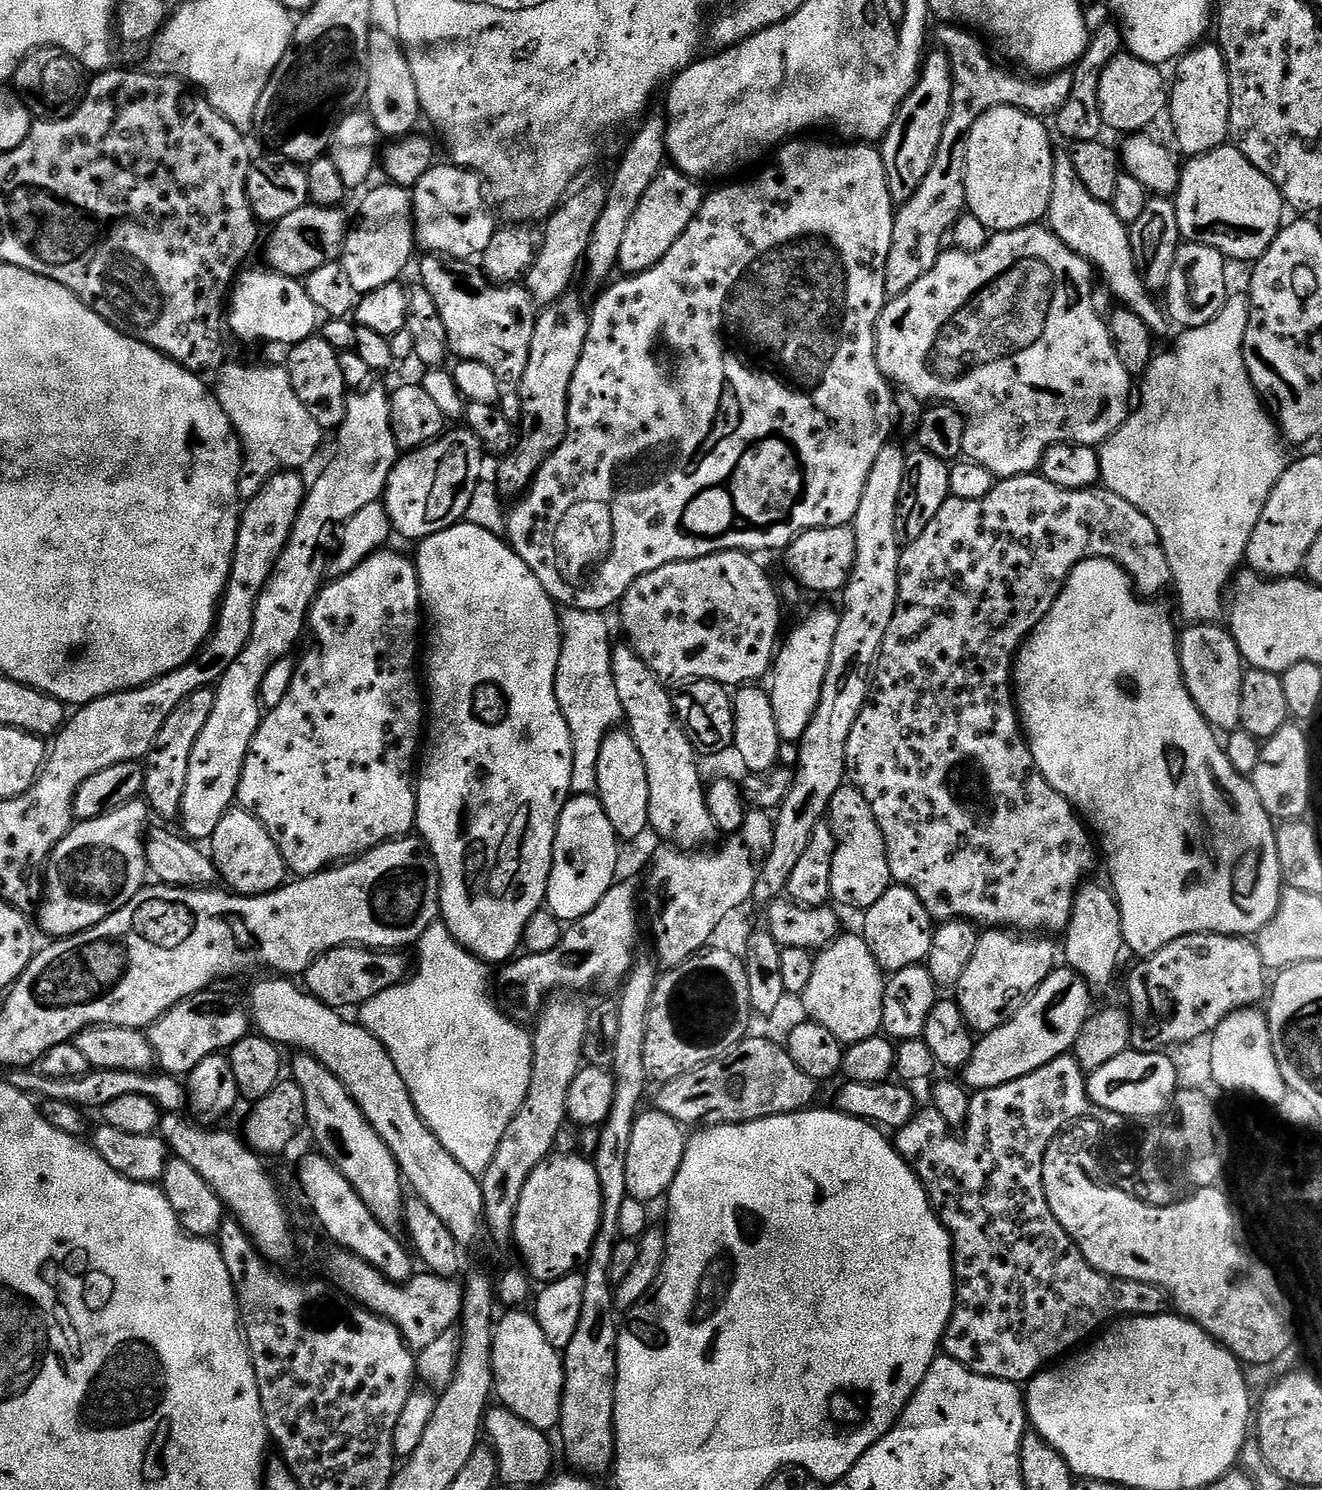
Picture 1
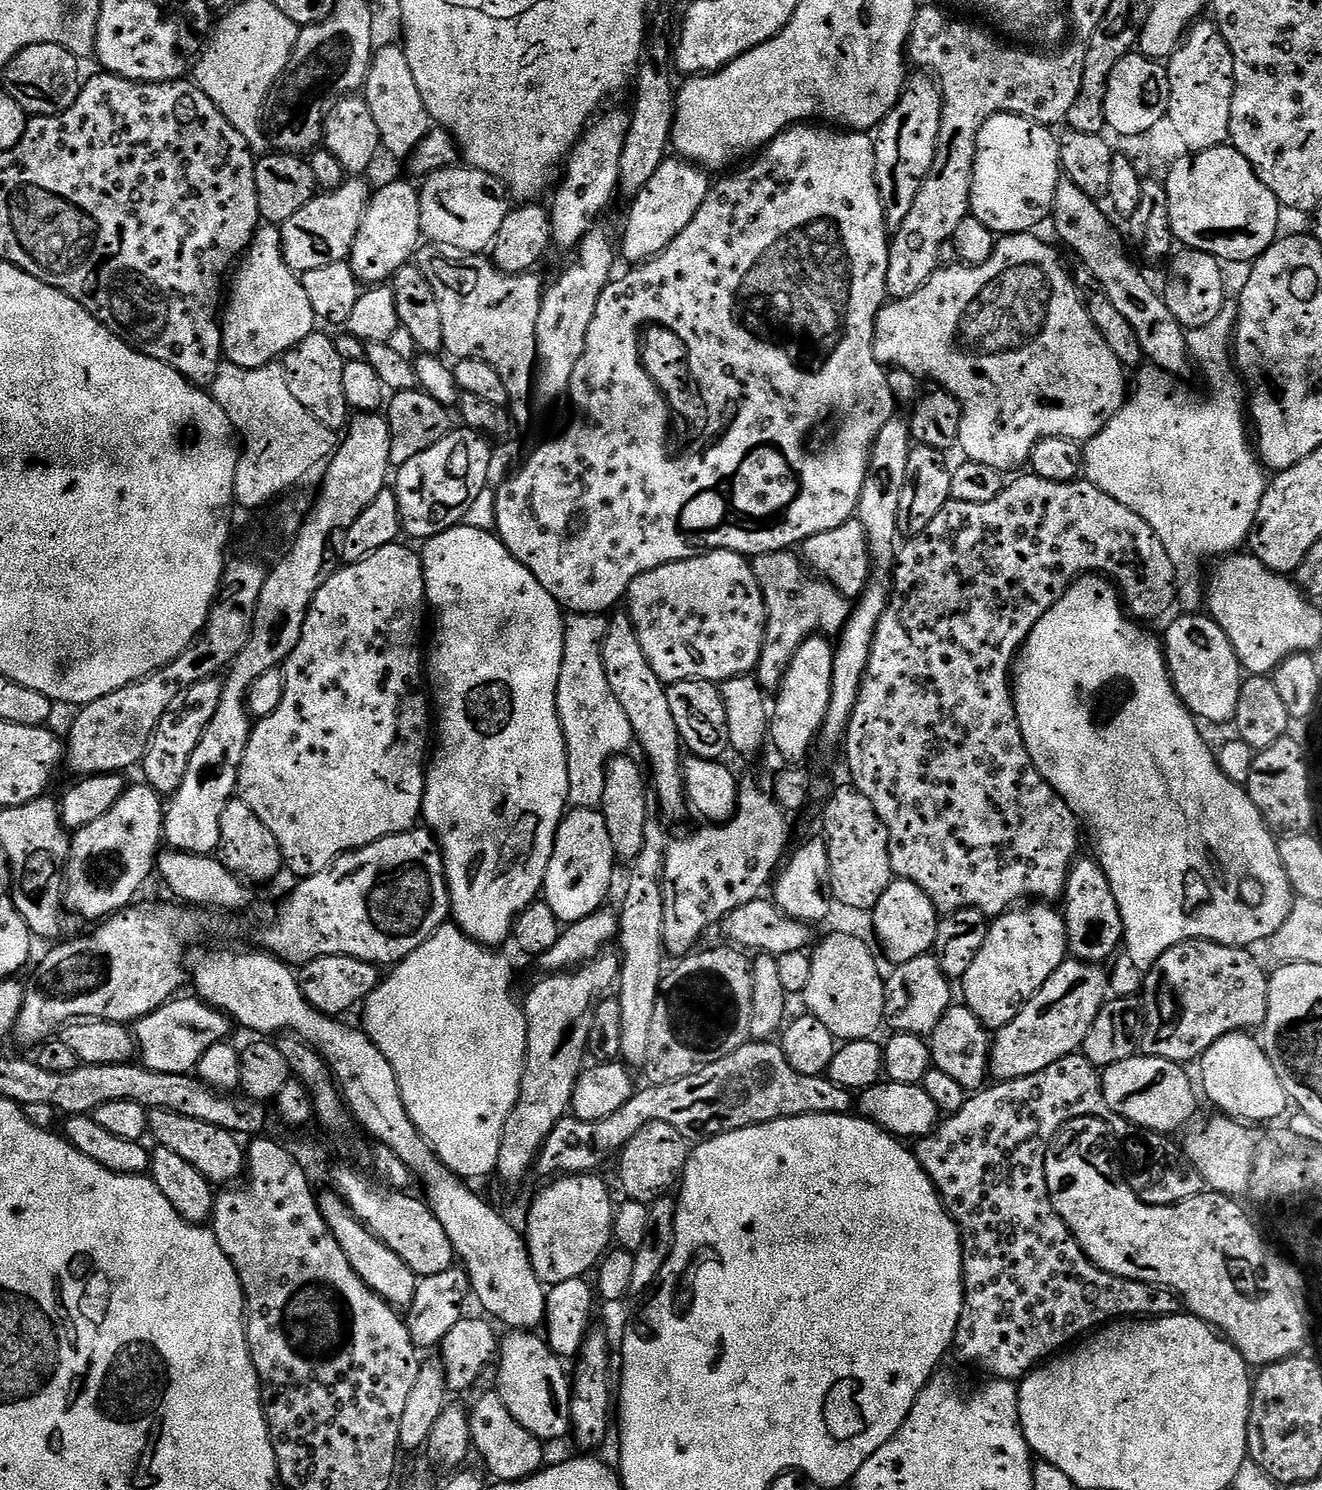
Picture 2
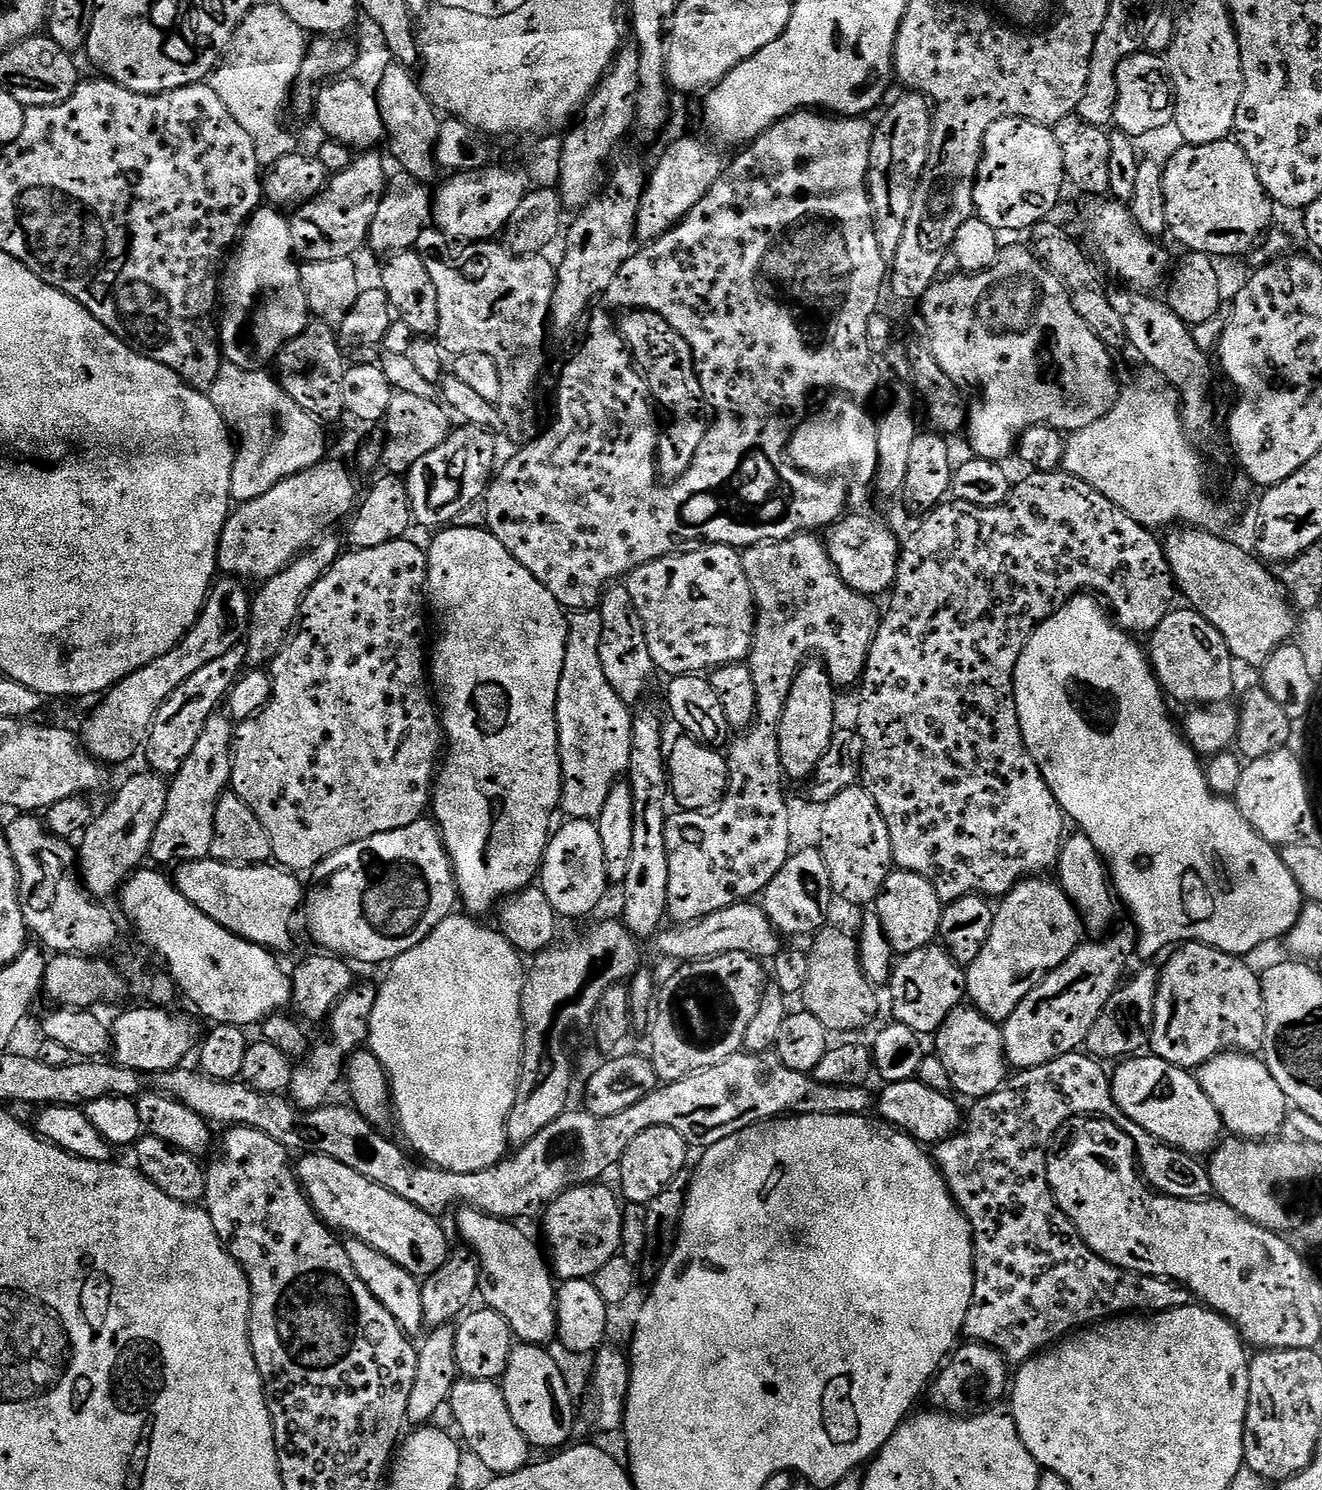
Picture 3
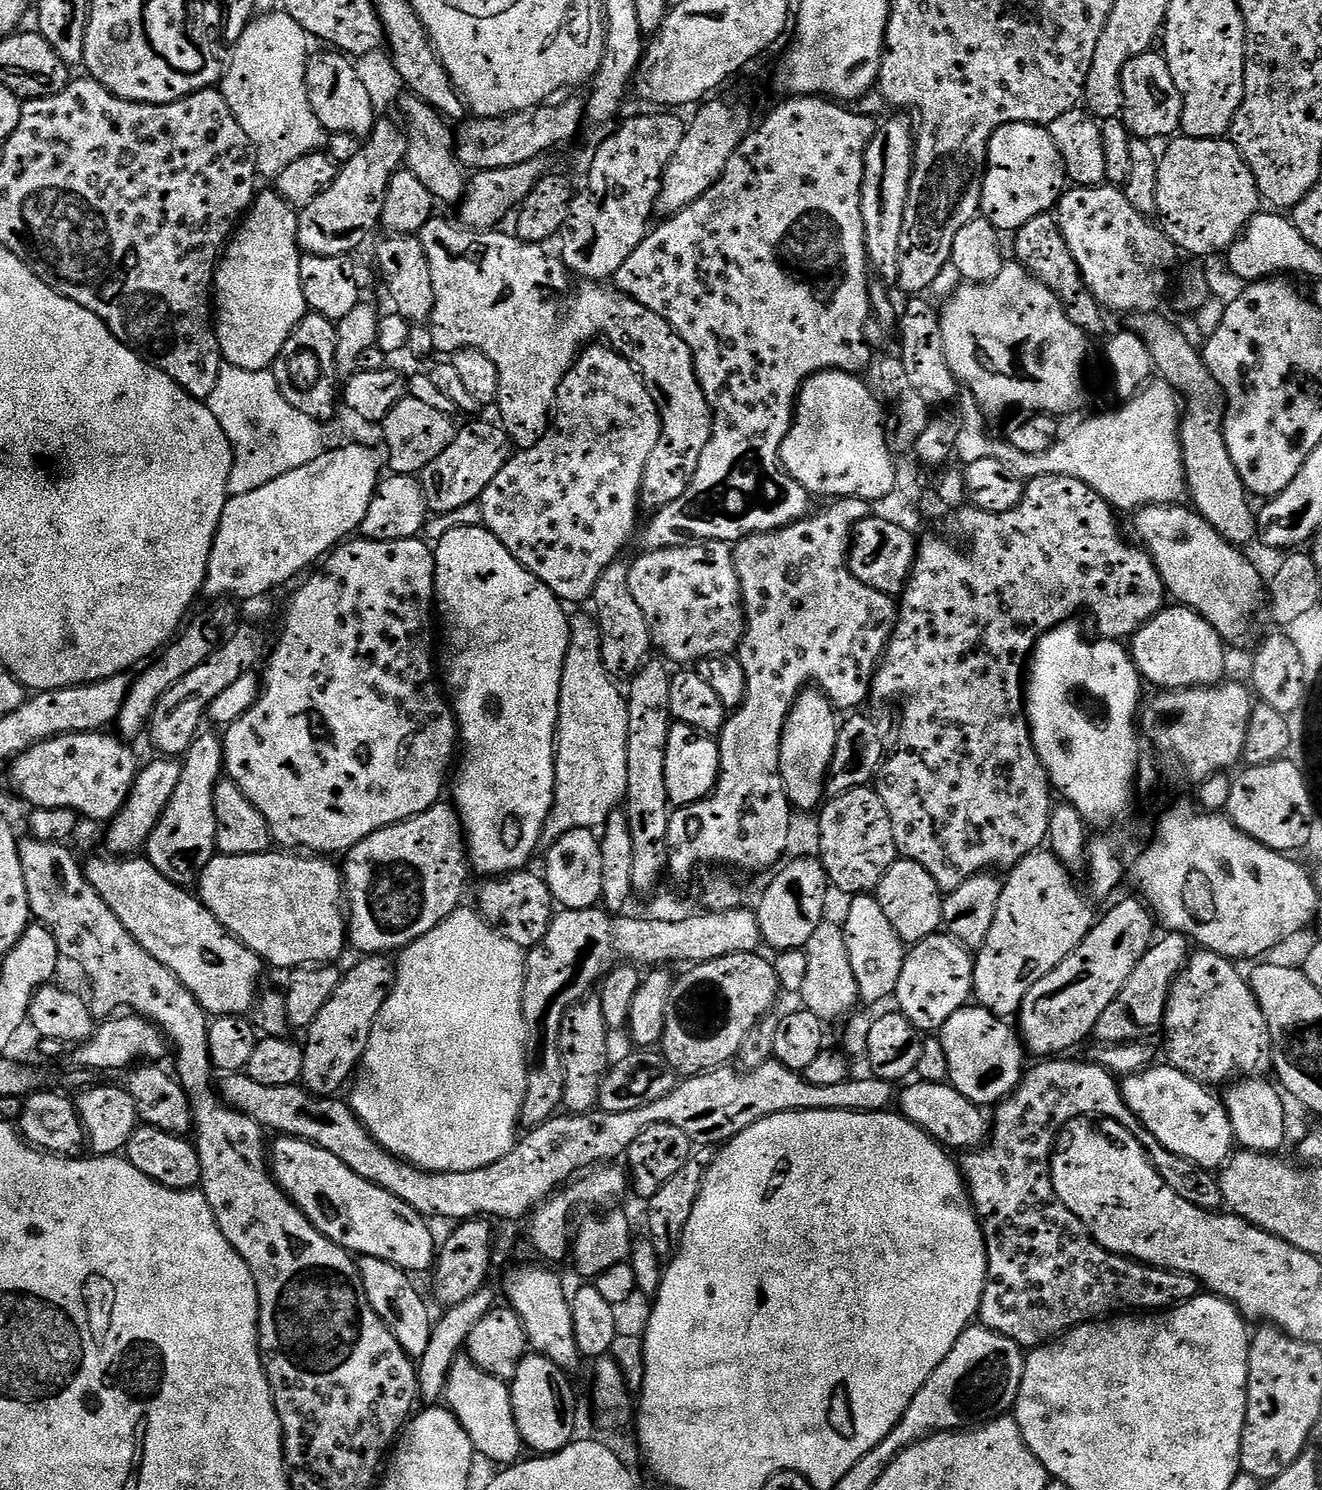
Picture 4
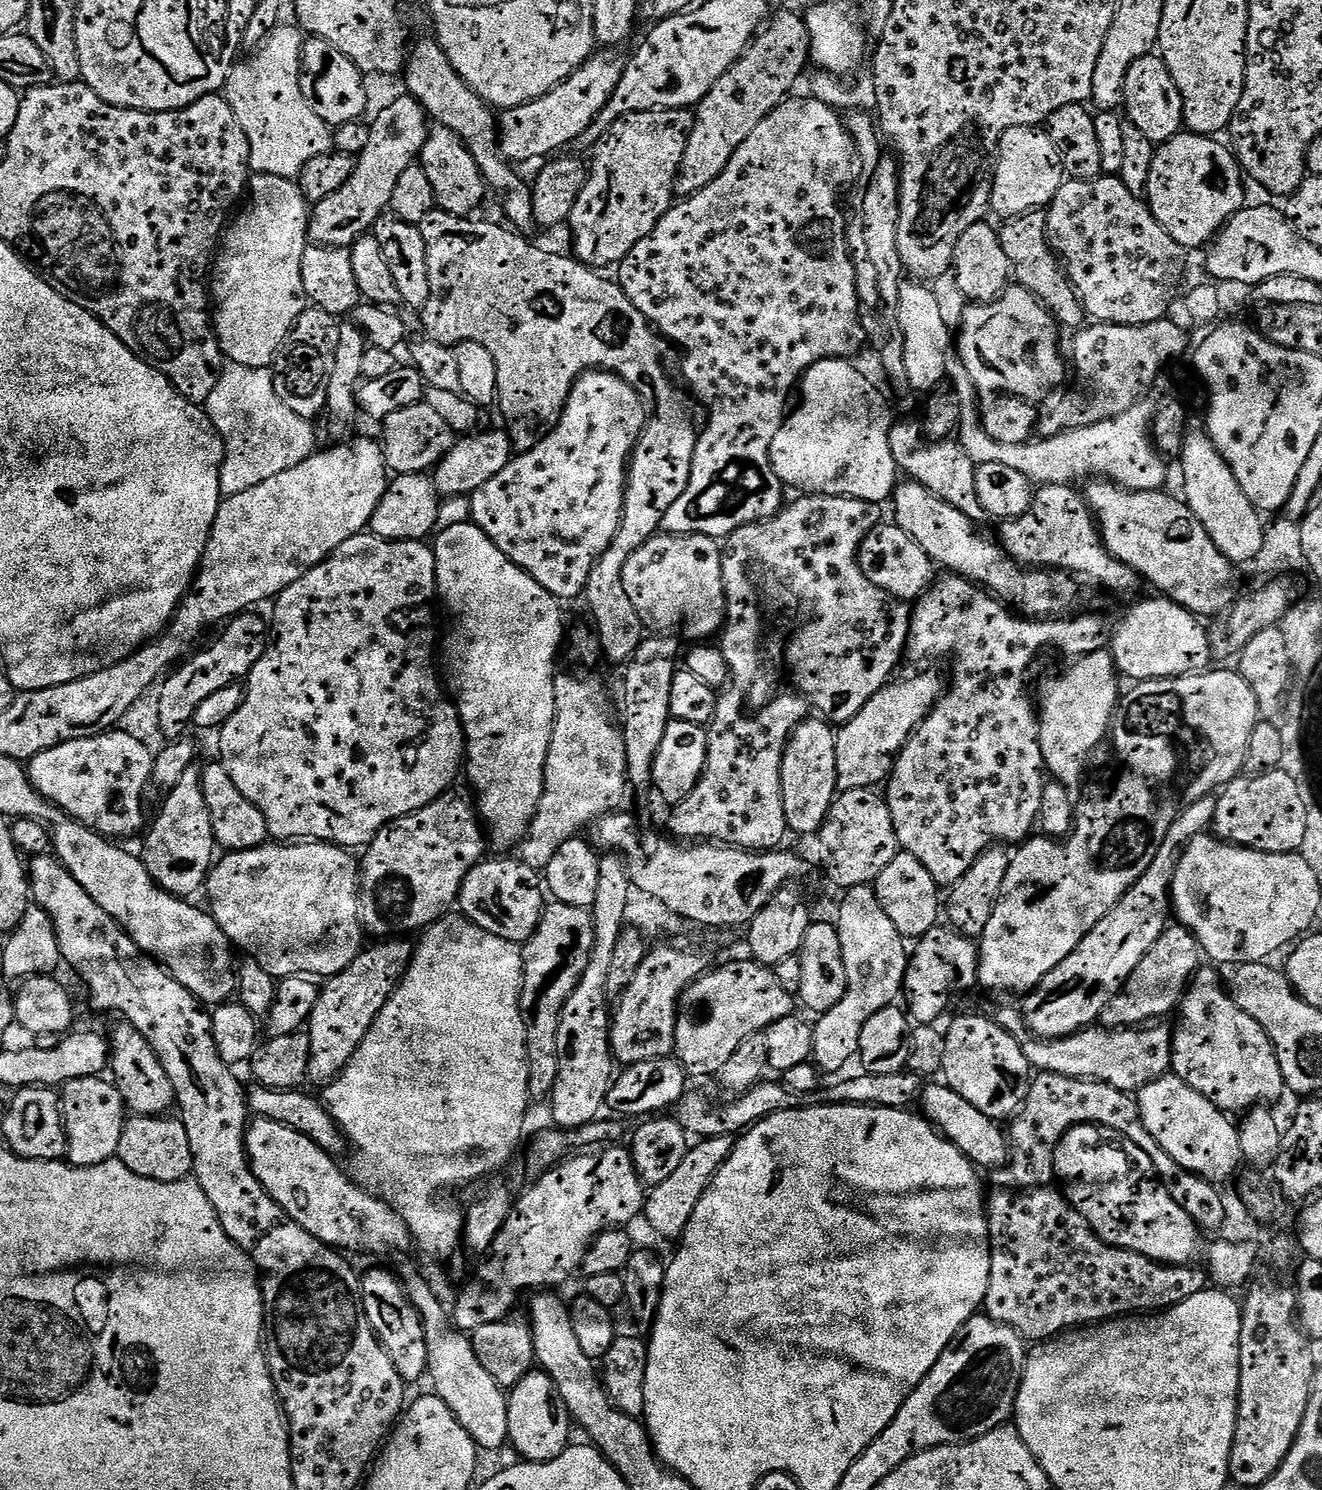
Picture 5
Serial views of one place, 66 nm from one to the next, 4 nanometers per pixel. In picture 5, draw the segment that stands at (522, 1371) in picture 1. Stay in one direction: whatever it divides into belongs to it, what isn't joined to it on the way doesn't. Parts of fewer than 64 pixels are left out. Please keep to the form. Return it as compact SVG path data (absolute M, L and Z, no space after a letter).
M543 1370L528 1372L522 1382L518 1382L508 1393L508 1444L514 1448L520 1458L528 1462L543 1462L558 1458L570 1447L573 1439L572 1428L574 1421L566 1402L562 1402L562 1394L558 1394L558 1386L549 1378L548 1373Z

